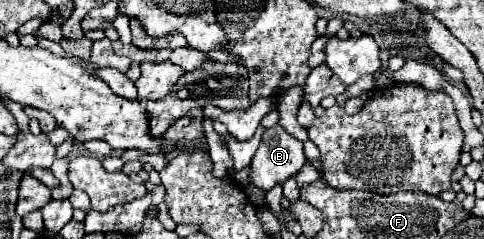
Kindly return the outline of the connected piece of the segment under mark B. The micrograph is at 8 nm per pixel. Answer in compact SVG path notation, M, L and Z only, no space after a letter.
M281 125L263 133L261 145L251 161L251 181L269 191L277 183L285 183L305 163L303 143L291 137Z

